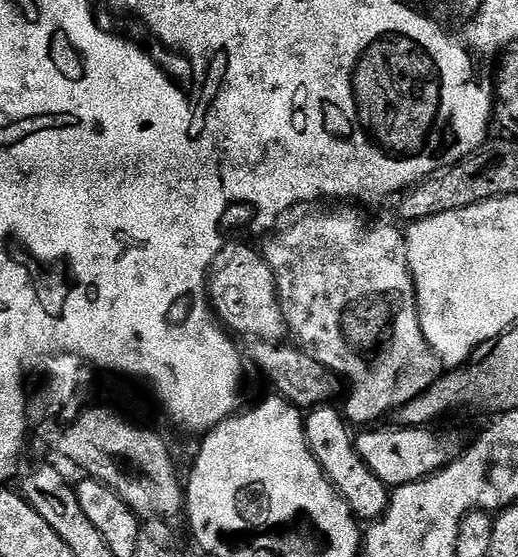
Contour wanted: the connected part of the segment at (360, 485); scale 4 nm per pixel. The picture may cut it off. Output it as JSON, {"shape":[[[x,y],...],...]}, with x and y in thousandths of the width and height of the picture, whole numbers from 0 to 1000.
{"shape":[[[645,725],[608,729],[589,745],[591,788],[618,840],[633,855],[637,867],[653,878],[654,890],[668,899],[683,928],[712,941],[736,930],[749,912],[757,880],[741,869],[741,862],[734,862],[734,855],[726,855],[726,847],[718,847],[718,840],[710,840],[710,833],[703,833],[703,826],[695,826],[685,781],[676,781],[672,752],[649,731]]]}

